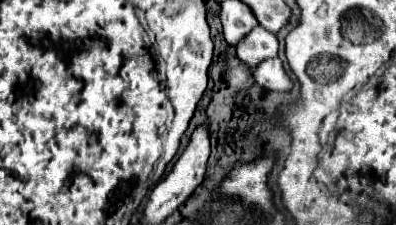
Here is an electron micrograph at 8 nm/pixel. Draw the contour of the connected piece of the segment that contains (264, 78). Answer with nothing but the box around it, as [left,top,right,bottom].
[253,57,293,93]

